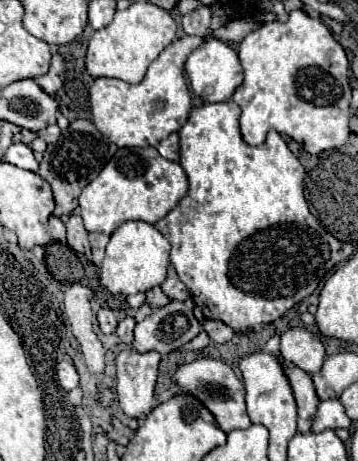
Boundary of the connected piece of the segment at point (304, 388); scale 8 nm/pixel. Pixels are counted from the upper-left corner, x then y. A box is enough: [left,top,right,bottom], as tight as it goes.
[285,363,319,433]

